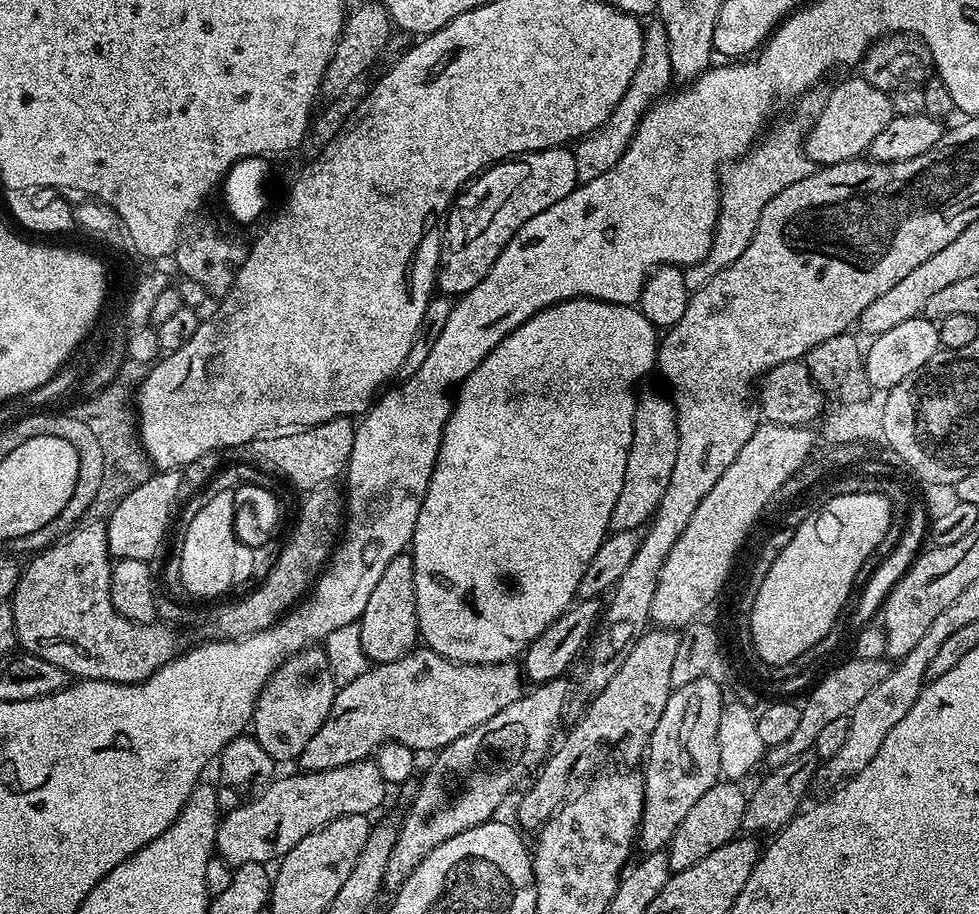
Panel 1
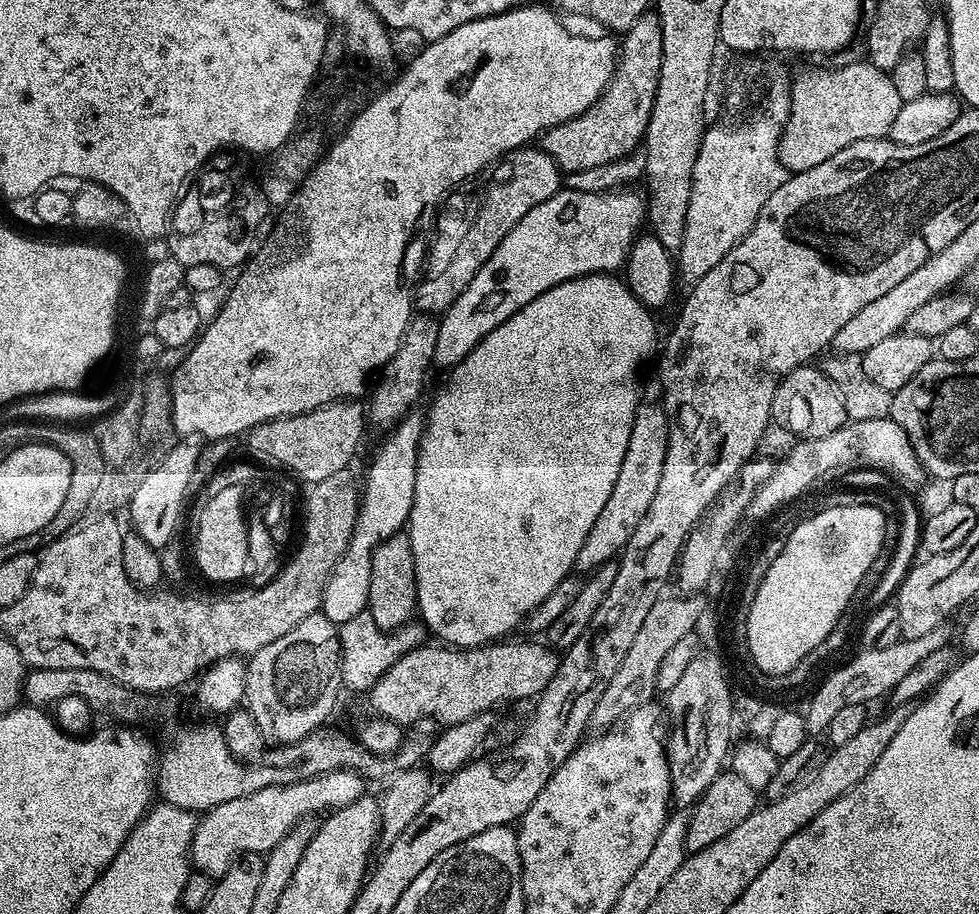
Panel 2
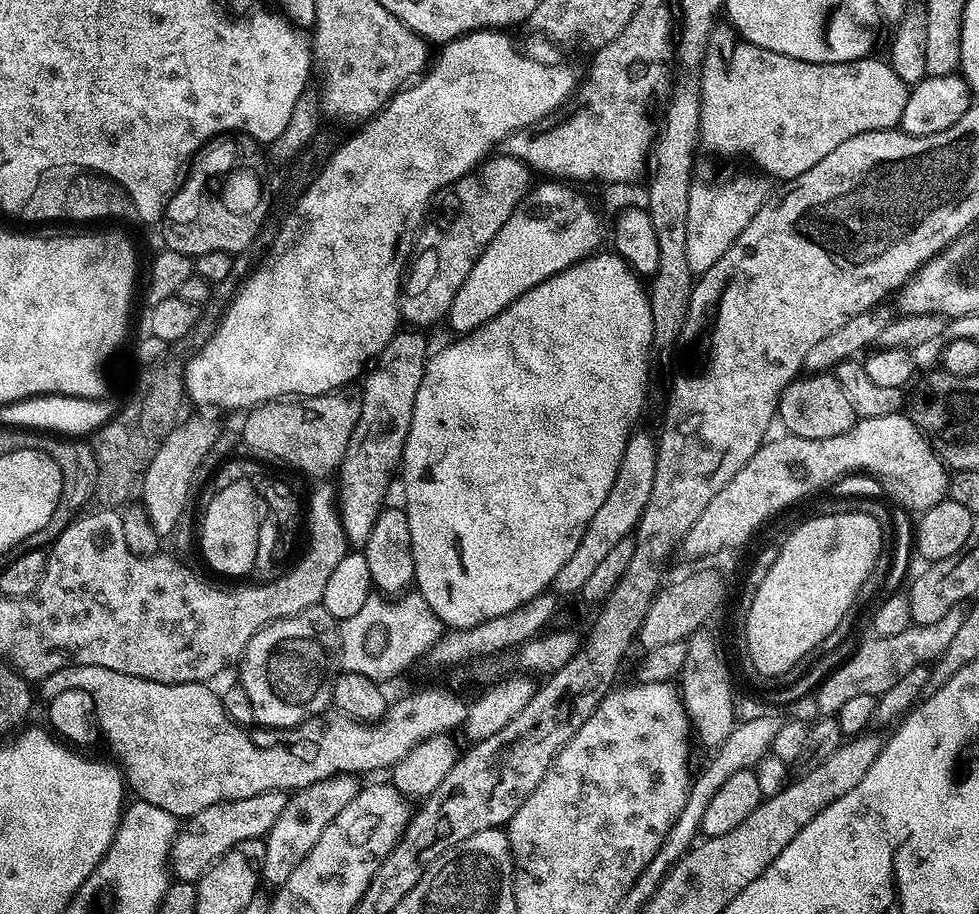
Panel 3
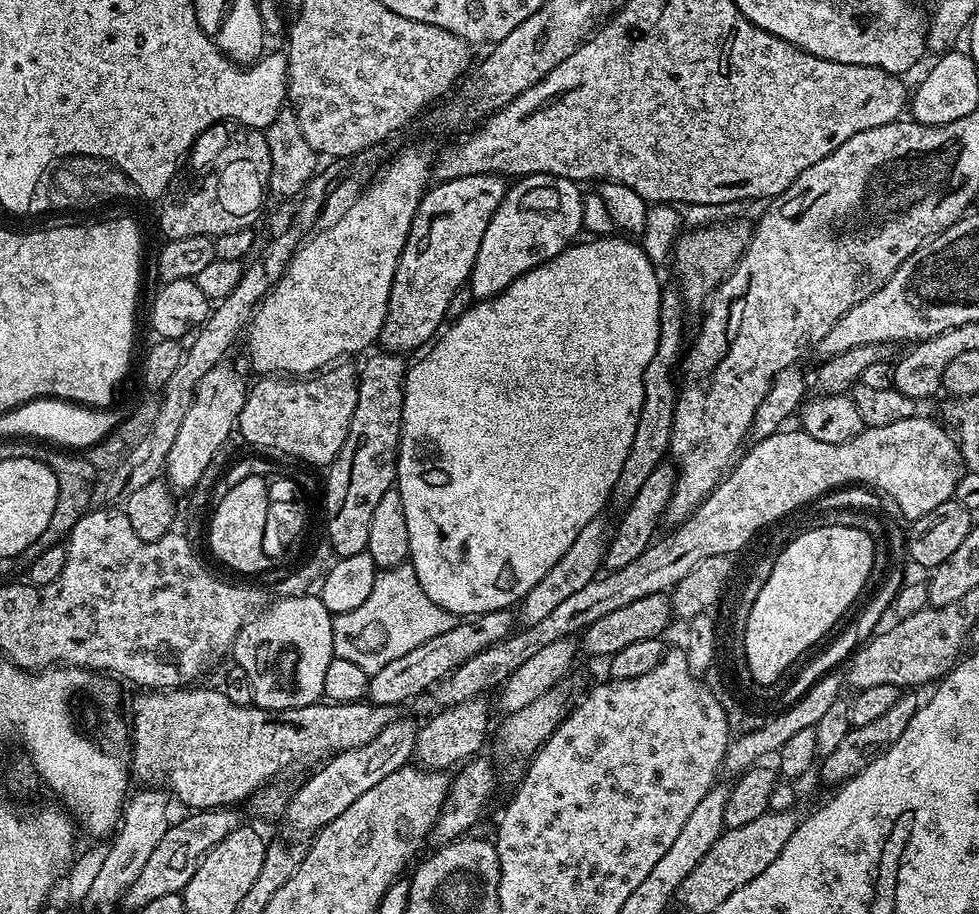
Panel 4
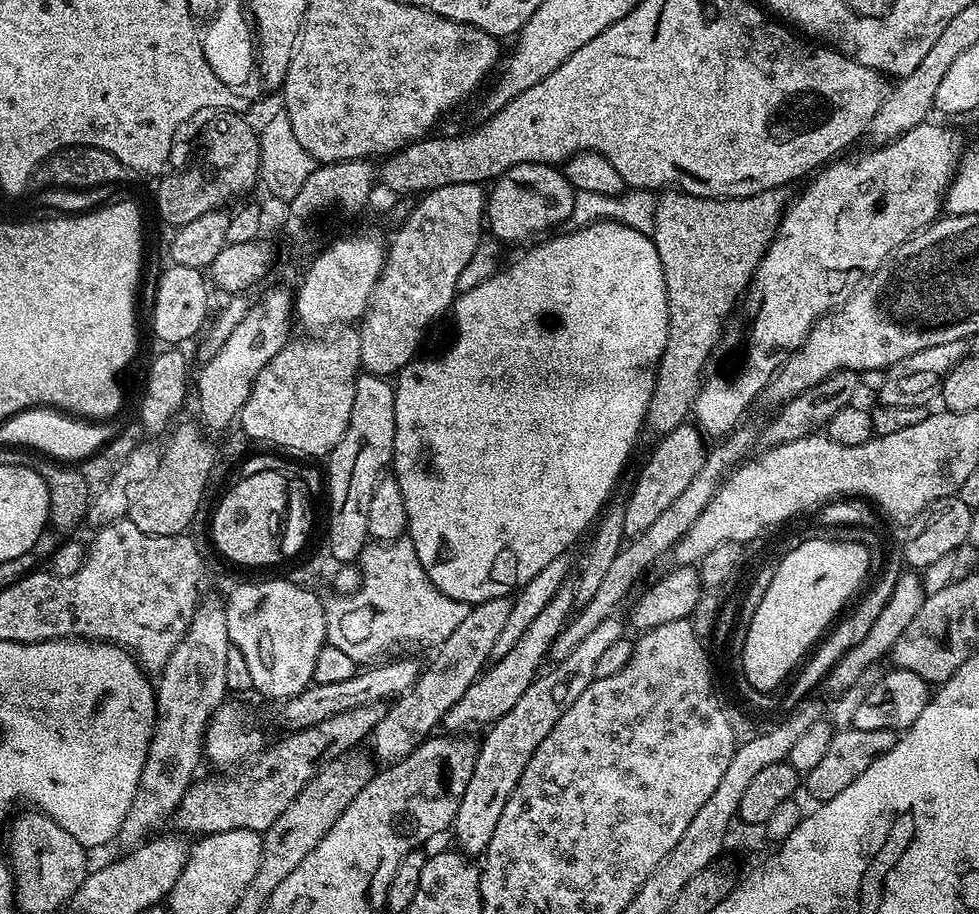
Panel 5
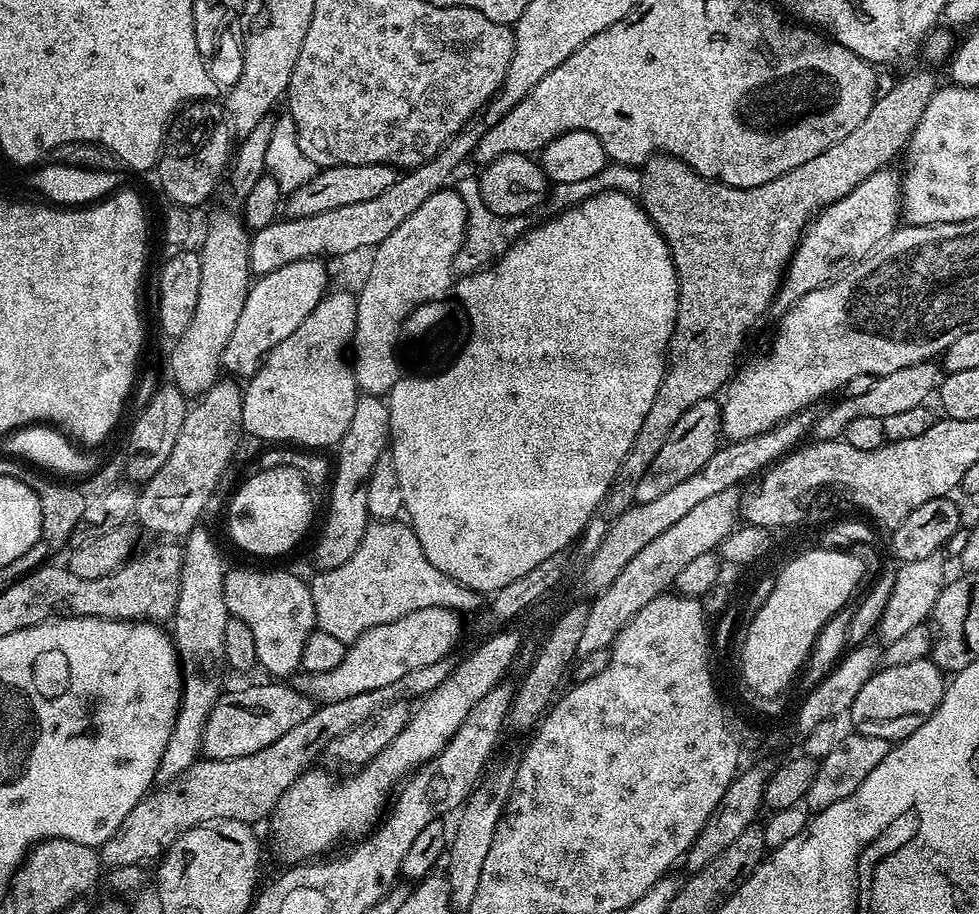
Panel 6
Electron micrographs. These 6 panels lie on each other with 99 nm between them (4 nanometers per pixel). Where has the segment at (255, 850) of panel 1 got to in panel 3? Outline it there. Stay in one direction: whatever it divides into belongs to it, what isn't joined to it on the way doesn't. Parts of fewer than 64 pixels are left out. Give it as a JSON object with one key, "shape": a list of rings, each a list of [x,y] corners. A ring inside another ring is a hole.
{"shape":[[[263,792],[254,794],[254,798],[223,800],[187,817],[172,840],[171,875],[176,880],[199,881],[208,867],[215,864],[231,848],[239,848],[240,844],[247,840],[267,837],[274,822],[278,822],[278,814],[282,814],[288,798],[289,793],[286,792]]]}

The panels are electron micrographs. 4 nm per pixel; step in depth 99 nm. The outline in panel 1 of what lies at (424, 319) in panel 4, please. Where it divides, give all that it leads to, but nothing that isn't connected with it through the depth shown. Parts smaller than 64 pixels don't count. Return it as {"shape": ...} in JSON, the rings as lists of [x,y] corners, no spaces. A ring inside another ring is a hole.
{"shape":[[[564,146],[509,158],[495,165],[483,178],[469,183],[446,213],[440,264],[436,268],[436,288],[453,298],[474,290],[474,286],[490,274],[490,266],[494,266],[498,254],[502,254],[520,227],[530,222],[534,214],[550,210],[554,202],[562,202],[566,194],[575,190],[577,183],[575,154]]]}

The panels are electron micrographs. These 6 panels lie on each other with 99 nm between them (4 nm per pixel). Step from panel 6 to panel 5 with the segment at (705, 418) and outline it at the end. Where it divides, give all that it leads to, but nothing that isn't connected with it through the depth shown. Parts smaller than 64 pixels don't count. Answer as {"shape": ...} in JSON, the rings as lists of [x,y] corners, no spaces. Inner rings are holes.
{"shape":[[[695,423],[679,424],[677,428],[659,437],[655,442],[656,449],[649,454],[648,461],[641,466],[640,473],[632,484],[632,493],[629,494],[628,500],[623,501],[624,534],[628,538],[640,536],[642,530],[648,529],[674,503],[674,498],[678,498],[678,494],[682,494],[682,490],[690,486],[694,474],[702,470],[706,437]]]}

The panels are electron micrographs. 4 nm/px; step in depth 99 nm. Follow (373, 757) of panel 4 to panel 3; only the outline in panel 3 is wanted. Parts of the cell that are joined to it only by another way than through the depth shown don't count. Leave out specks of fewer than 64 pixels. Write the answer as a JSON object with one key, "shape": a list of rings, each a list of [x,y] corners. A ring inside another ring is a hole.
{"shape":[[[352,774],[331,776],[322,782],[298,788],[289,795],[282,814],[278,814],[278,822],[274,822],[264,840],[262,876],[267,883],[269,880],[272,886],[279,886],[286,882],[286,878],[290,878],[290,874],[294,874],[298,862],[302,862],[310,846],[318,842],[322,830],[326,830],[326,826],[330,826],[330,822],[334,822],[334,818],[338,818],[338,814],[342,814],[347,804],[354,802],[354,798],[360,793],[362,784],[356,780],[359,779]]]}

